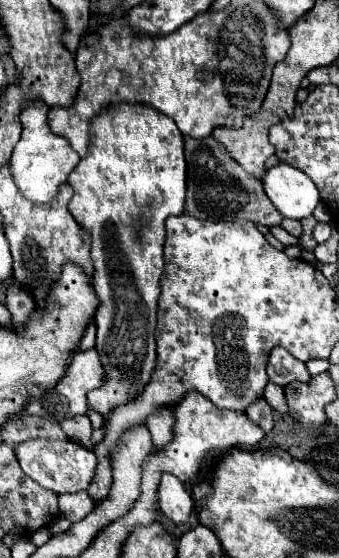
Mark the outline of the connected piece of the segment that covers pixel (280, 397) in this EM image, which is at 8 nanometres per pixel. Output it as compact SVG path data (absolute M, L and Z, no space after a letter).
M269 382L265 388L265 400L281 414L287 414L287 404L285 404L285 394L283 394L283 386Z

